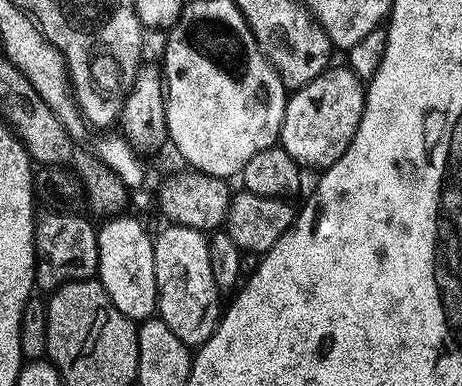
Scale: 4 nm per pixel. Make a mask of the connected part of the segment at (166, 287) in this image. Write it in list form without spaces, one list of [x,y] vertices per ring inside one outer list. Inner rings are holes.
[[[165,225],[153,241],[155,281],[157,282],[156,314],[190,349],[196,349],[213,336],[223,314],[223,292],[211,273],[211,253],[206,232],[190,227]]]

